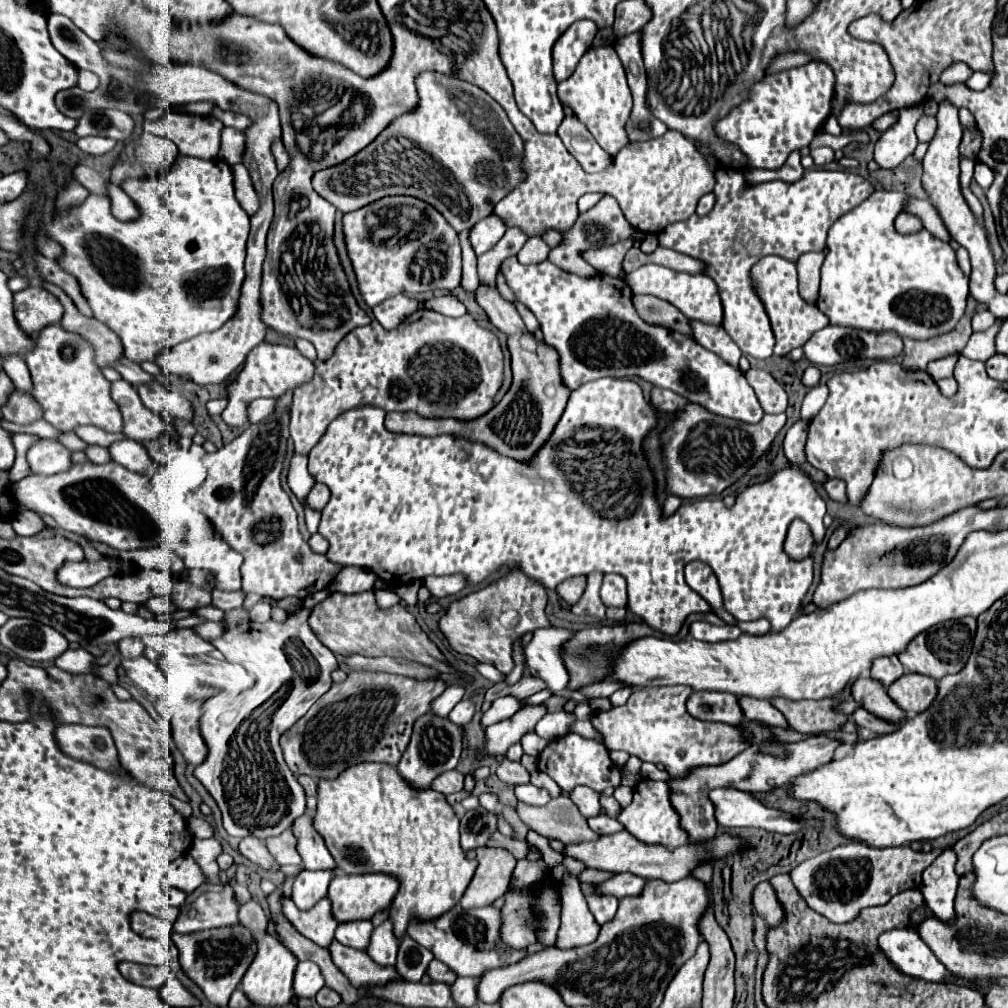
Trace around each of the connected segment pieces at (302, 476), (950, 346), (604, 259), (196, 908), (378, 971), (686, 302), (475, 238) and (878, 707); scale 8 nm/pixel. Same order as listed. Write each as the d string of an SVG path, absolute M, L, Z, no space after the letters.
M294 454L290 460L290 468L288 468L288 486L294 492L294 496L300 500L306 498L310 486L314 484L314 478L308 474L306 464L308 464L306 456Z
M964 314L962 320L956 324L956 328L942 336L934 336L928 340L904 338L902 367L906 370L926 370L926 364L930 360L938 360L950 354L960 354L972 334L972 326L970 326L972 316L974 314Z
M620 240L612 246L604 246L604 248L590 248L580 252L580 256L592 266L596 268L600 274L608 274L608 276L624 276L622 272L622 260L626 256L626 252L632 248L632 240Z
M226 886L224 892L206 892L192 902L192 918L182 914L176 920L178 932L198 932L206 928L232 926L238 922L238 906L234 902L232 886Z
M336 940L328 946L328 952L332 956L332 962L338 966L338 970L358 990L374 984L384 984L398 976L396 968L376 966L376 962L372 962L372 958L364 950L352 950Z
M644 264L632 274L626 274L628 286L632 286L634 294L652 294L656 298L662 298L676 306L684 316L706 322L706 324L720 324L722 322L722 302L716 290L716 284L710 277L698 274L690 275L684 272L676 272L670 268L662 268L656 264Z
M490 214L484 220L480 220L472 230L470 230L470 242L476 250L476 254L484 254L488 252L508 230L508 226L502 222L500 216Z
M860 676L852 684L852 696L868 712L872 712L880 718L888 718L890 722L900 722L904 718L904 712L894 704L894 700L886 694L886 688L878 680Z

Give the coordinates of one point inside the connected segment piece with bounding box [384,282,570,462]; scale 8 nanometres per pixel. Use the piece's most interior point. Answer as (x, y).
(517, 427)

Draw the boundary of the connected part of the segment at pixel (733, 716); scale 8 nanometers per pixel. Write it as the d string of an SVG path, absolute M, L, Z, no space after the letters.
M692 692L686 702L686 710L698 720L724 722L732 726L744 718L738 698L724 692Z

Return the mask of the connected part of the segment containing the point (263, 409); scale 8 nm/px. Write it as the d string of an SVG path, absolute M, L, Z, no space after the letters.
M256 398L256 402L248 404L248 424L256 424L266 418L274 410L272 398Z

